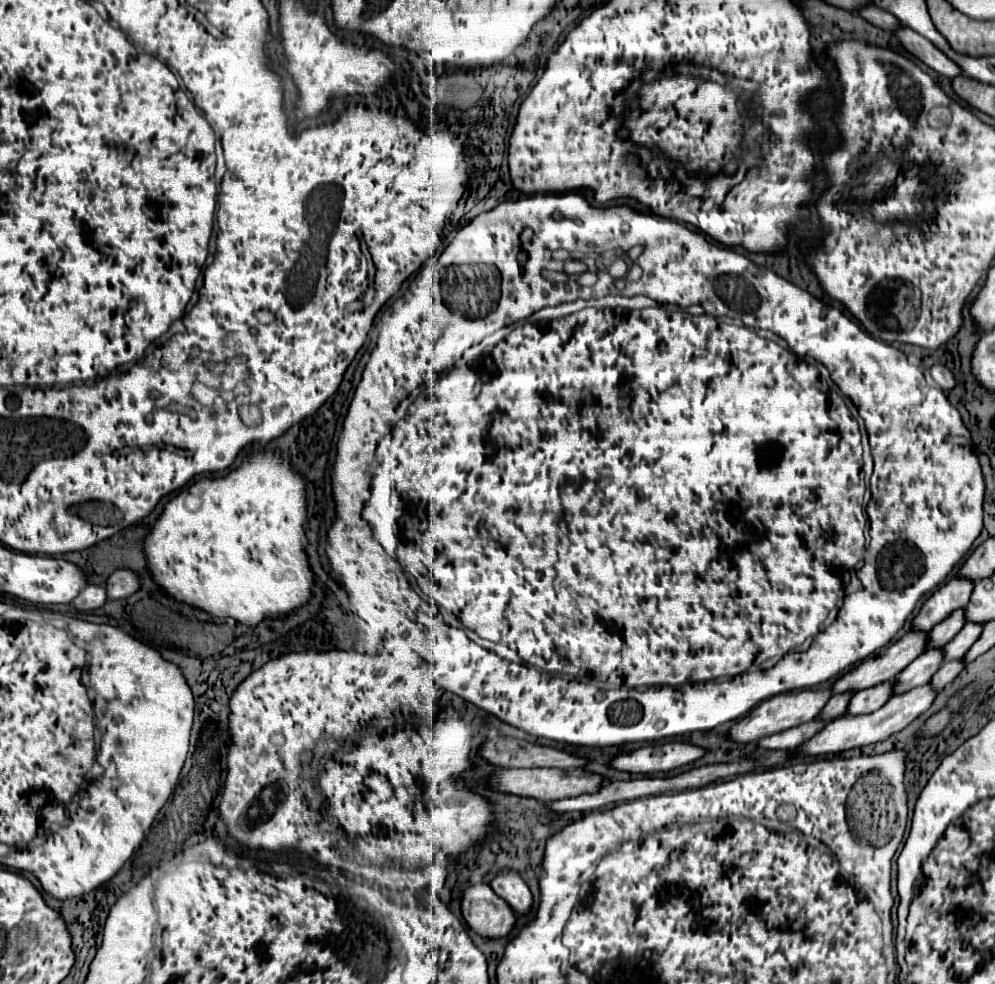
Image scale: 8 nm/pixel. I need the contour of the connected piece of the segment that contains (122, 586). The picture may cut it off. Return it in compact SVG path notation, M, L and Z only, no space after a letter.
M118 569L108 577L106 589L108 599L126 599L140 589L140 575L132 569Z

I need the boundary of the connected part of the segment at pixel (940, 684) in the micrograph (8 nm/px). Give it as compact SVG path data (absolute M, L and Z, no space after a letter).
M956 659L956 661L946 661L938 671L936 671L936 677L932 677L932 687L934 689L944 689L948 683L954 681L954 677L966 667L964 659Z

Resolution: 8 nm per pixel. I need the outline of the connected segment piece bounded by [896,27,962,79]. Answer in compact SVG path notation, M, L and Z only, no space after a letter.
M902 27L896 37L900 39L900 43L912 53L916 55L922 63L926 63L930 69L934 69L936 73L948 77L948 79L954 79L958 75L962 75L962 69L952 61L948 59L940 49L936 49L928 39L920 37L916 31L912 31L910 27Z

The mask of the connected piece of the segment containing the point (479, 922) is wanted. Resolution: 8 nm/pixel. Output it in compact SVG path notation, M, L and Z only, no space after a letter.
M488 885L466 889L462 897L462 915L466 925L484 939L504 939L516 923L508 903L496 897Z

